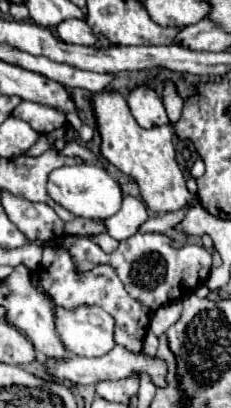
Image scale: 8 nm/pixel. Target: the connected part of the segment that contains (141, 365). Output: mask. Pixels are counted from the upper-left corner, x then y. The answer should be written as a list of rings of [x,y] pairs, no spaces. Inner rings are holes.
[[[116,346],[112,352],[108,352],[106,356],[100,356],[100,358],[68,356],[64,360],[46,360],[46,366],[54,374],[54,378],[70,380],[74,384],[98,384],[102,380],[122,380],[132,374],[136,374],[140,378],[142,374],[146,374],[156,388],[166,388],[166,376],[168,376],[168,366],[162,358],[148,356],[148,354],[144,354],[144,350],[130,352],[128,348],[122,348],[122,346]]]

